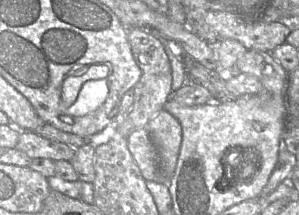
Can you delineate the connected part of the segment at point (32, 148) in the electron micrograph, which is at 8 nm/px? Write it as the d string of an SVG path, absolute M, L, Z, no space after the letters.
M20 131L16 149L23 151L31 159L47 158L55 162L71 161L77 152L77 148L47 139L33 131Z

